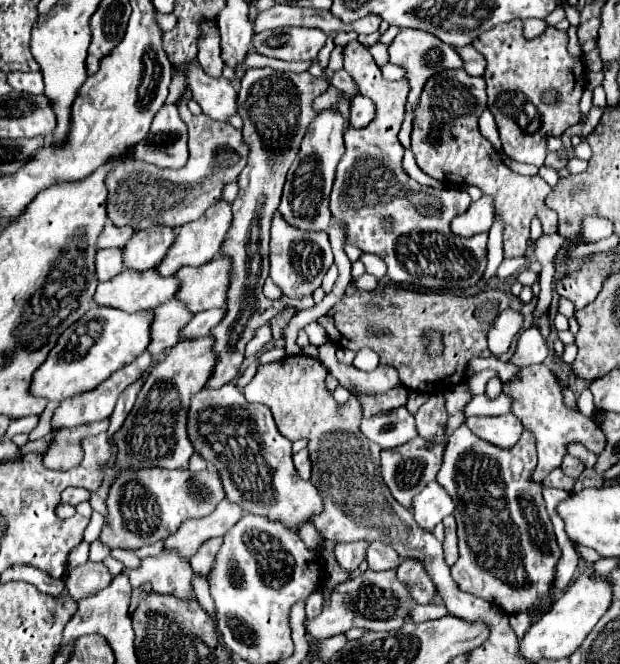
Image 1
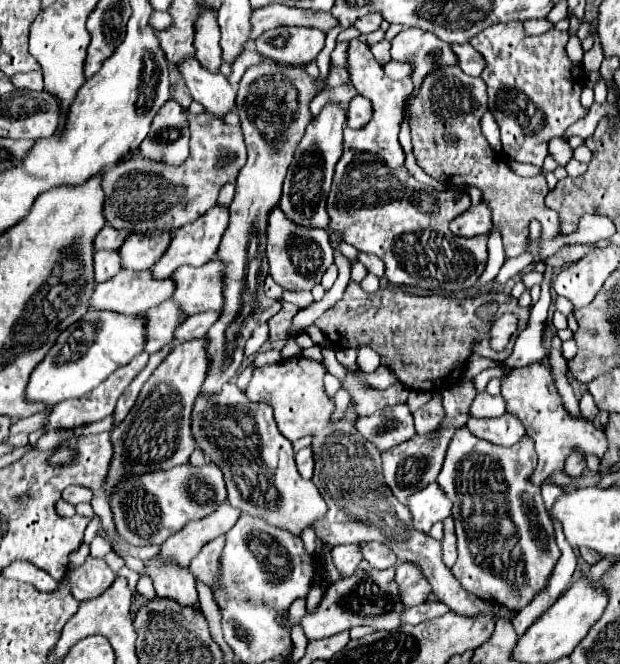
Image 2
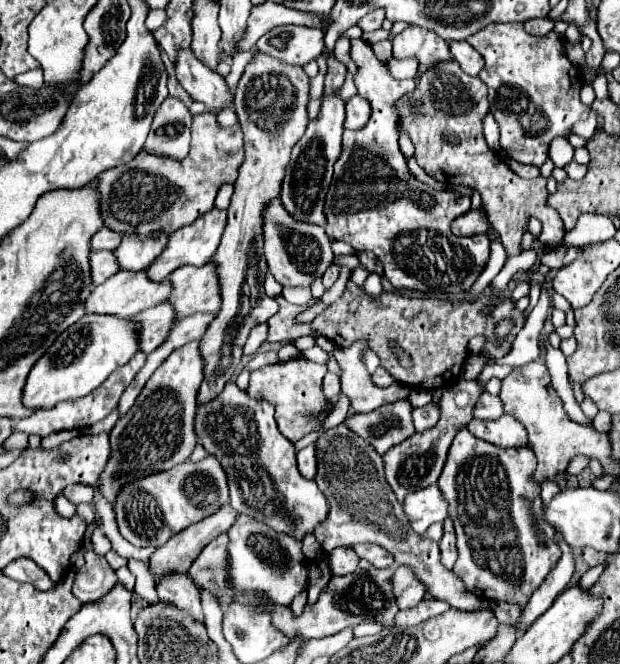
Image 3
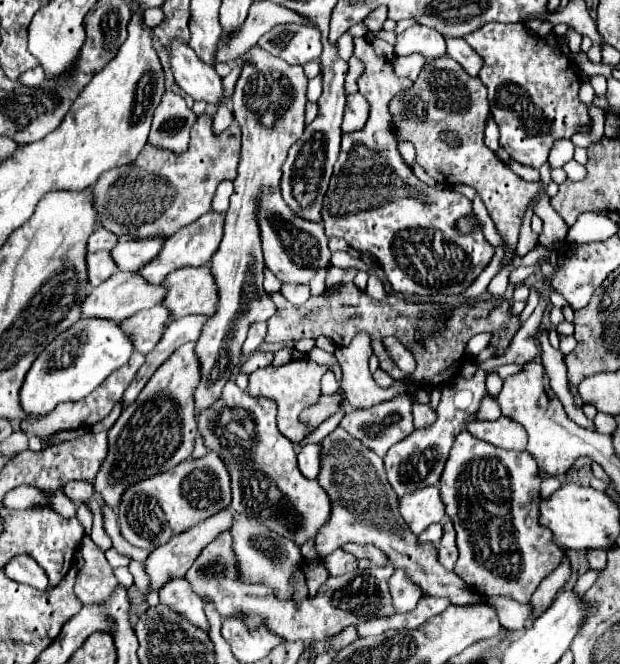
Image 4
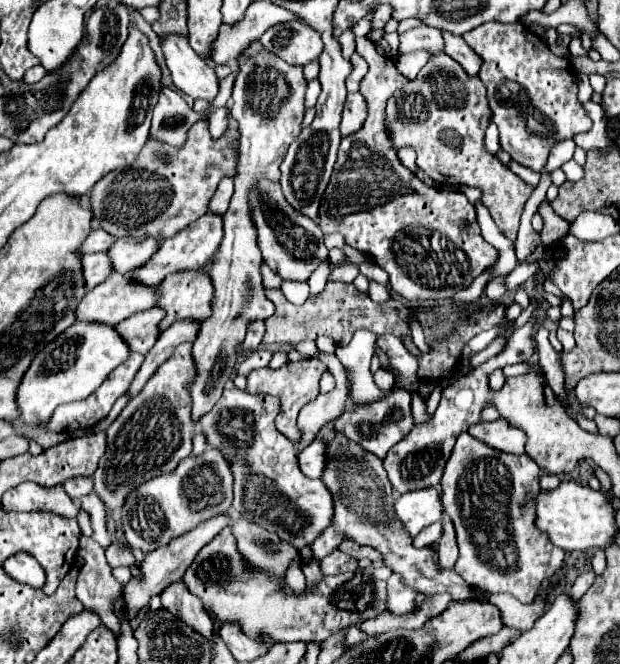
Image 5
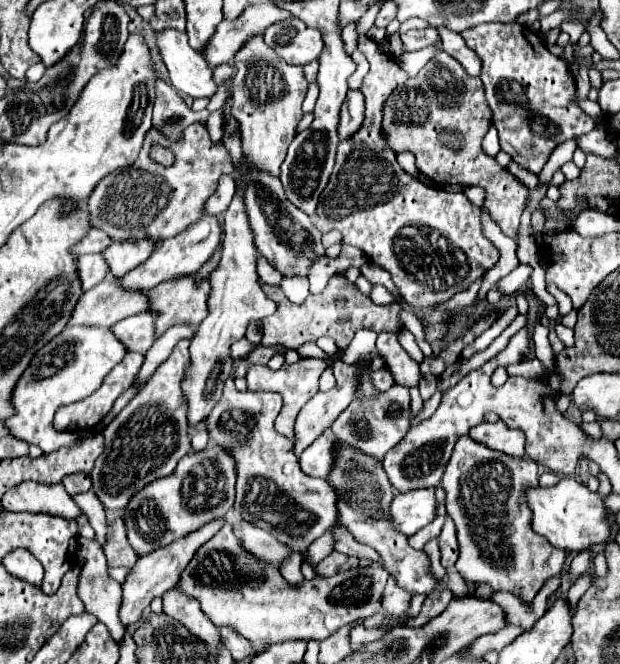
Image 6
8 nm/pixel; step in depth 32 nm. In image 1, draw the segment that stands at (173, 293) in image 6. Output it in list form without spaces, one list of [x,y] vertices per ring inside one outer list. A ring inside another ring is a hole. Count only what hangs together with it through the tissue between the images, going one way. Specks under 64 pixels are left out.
[[[220,254],[202,266],[182,266],[176,272],[182,278],[182,290],[178,290],[178,300],[186,302],[190,312],[198,314],[202,310],[218,308],[226,304],[226,292],[232,278],[232,262],[228,256]]]

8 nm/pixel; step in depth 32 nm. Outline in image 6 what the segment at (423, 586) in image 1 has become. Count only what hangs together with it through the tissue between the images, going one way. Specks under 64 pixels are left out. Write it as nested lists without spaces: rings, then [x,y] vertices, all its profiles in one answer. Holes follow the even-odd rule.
[[[390,576],[383,591],[382,610],[392,616],[400,616],[410,608],[410,590],[402,590],[393,576]]]

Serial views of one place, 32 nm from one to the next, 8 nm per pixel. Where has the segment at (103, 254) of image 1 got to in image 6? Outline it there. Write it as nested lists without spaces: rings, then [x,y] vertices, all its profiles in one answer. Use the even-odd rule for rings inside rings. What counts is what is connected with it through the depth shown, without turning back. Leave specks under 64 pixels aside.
[[[86,254],[86,256],[78,258],[78,274],[82,278],[84,290],[90,290],[98,282],[102,282],[108,272],[110,270],[108,270],[106,258],[102,254]]]

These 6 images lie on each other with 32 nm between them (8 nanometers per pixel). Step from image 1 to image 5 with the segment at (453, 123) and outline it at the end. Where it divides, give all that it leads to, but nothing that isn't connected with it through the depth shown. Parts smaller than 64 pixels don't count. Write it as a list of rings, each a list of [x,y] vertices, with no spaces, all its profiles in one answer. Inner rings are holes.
[[[436,54],[428,60],[428,64],[420,70],[416,80],[406,84],[398,94],[390,98],[388,104],[388,116],[390,116],[390,136],[394,136],[394,146],[412,146],[418,154],[416,166],[422,168],[430,178],[434,178],[438,184],[466,184],[466,186],[476,186],[482,190],[482,202],[490,210],[490,216],[494,218],[496,226],[500,232],[516,242],[516,232],[520,226],[520,216],[522,210],[534,192],[536,186],[526,184],[520,180],[508,166],[504,166],[494,154],[490,154],[484,146],[484,130],[490,120],[490,106],[486,100],[486,86],[482,84],[480,78],[472,78],[464,72],[464,68],[452,60],[446,54]],[[542,200],[542,202],[540,202],[538,214],[540,214],[542,220],[544,220],[542,246],[544,246],[544,248],[552,248],[552,244],[556,244],[558,240],[562,240],[562,238],[568,234],[570,224],[552,210],[552,206],[550,206],[548,200]]]

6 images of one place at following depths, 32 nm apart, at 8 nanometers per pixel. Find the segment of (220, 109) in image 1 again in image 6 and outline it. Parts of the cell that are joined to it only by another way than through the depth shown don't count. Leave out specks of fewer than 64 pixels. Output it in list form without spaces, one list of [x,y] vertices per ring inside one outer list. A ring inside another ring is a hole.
[[[166,30],[156,34],[156,42],[176,90],[192,98],[212,98],[216,94],[218,86],[212,68],[202,54],[190,48],[184,32]]]

